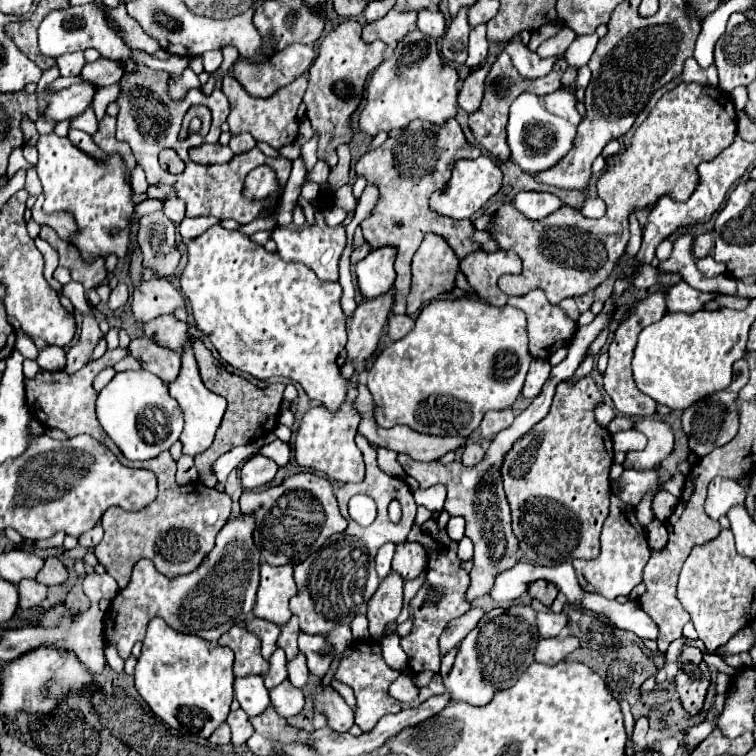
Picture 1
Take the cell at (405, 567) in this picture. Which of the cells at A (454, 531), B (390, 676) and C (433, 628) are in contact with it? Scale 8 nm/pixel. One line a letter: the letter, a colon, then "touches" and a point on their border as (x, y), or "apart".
A: apart
B: apart
C: touches (419, 542)

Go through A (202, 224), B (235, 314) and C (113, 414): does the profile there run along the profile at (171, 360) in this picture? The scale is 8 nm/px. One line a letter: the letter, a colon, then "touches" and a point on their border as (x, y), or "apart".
A: apart
B: apart
C: touches (156, 375)

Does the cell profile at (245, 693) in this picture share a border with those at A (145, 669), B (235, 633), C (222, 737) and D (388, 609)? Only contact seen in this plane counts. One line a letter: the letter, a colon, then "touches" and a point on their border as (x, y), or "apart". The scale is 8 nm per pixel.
A: touches (234, 687)
B: touches (249, 675)
C: apart
D: apart

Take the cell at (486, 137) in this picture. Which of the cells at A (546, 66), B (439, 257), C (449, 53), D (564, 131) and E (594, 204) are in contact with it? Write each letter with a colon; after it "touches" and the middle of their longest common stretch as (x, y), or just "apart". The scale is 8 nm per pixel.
A: touches (517, 69)
B: apart
C: apart
D: touches (508, 120)
E: apart

